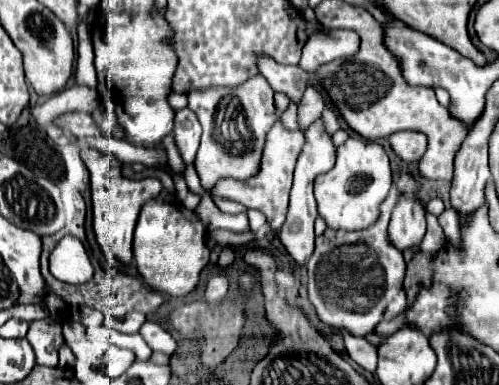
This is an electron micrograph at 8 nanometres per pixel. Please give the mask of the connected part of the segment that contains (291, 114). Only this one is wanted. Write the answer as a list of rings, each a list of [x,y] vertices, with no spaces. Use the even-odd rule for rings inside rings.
[[[290,101],[288,109],[280,115],[280,119],[286,129],[292,131],[299,130],[297,123],[297,106],[293,101]]]

